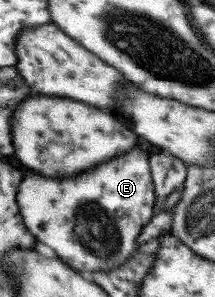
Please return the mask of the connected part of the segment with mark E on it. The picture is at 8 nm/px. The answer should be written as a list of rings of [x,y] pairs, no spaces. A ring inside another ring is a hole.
[[[137,147],[79,173],[79,176],[49,178],[37,172],[27,172],[18,186],[18,203],[27,228],[39,242],[47,244],[57,257],[89,277],[99,271],[116,269],[138,251],[139,231],[149,224],[153,212],[151,208],[156,201],[149,154]]]

